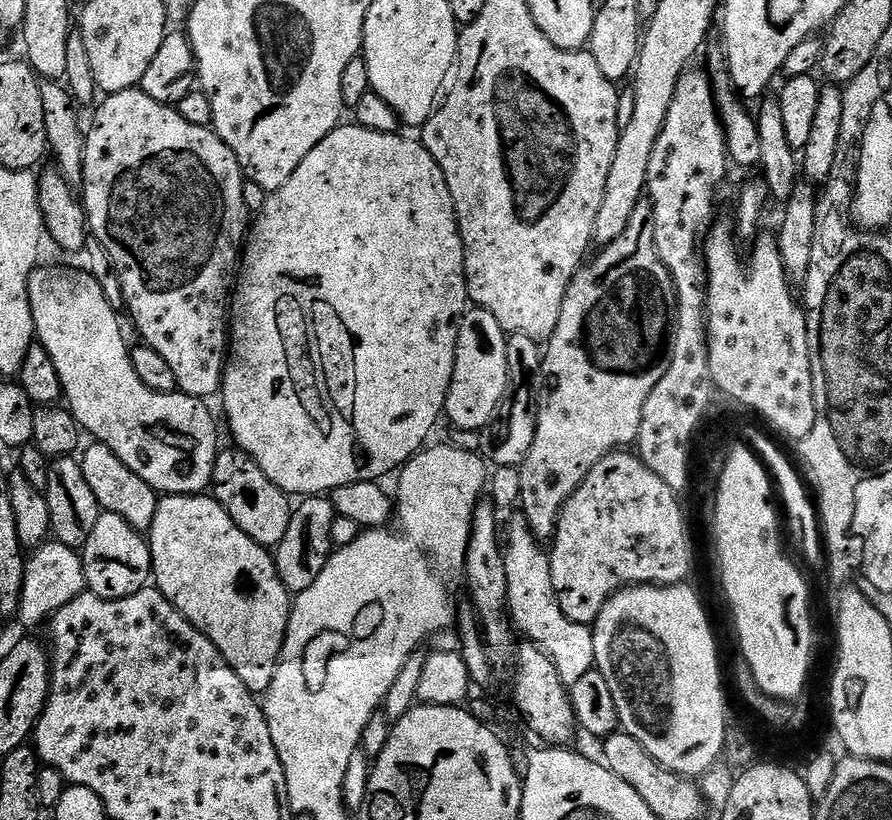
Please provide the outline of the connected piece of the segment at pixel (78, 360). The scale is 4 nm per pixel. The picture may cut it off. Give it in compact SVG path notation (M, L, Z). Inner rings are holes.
M37 267L36 271L30 274L28 297L30 298L30 310L36 327L35 339L50 354L50 358L54 362L54 370L58 370L58 378L62 378L63 399L66 401L66 407L81 429L87 435L89 432L93 441L106 445L118 458L122 458L122 462L126 462L126 466L130 466L130 470L134 470L134 474L138 474L138 478L142 478L142 482L149 484L156 493L169 496L199 496L207 493L212 486L214 462L218 451L218 445L216 445L216 420L212 417L211 410L204 405L207 403L203 399L195 396L185 396L179 390L175 392L155 392L150 390L144 385L142 378L138 378L138 374L134 374L134 362L132 361L130 344L124 341L124 336L120 333L119 315L121 313L107 301L102 286L95 281L90 272L87 270L79 272L76 268Z

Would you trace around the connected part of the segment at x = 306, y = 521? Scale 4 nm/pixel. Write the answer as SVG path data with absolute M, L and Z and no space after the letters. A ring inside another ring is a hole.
M323 495L301 499L295 505L290 526L286 529L286 538L282 538L282 542L274 549L276 569L289 592L295 594L314 586L314 578L322 574L328 557L334 551L332 527L336 517L331 499Z

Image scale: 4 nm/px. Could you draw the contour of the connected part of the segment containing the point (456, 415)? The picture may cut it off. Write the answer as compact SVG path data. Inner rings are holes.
M478 307L464 313L458 330L454 374L444 403L446 420L454 427L464 432L479 433L495 420L508 389L507 345L508 336L504 328L498 326L498 318L494 318L494 314Z

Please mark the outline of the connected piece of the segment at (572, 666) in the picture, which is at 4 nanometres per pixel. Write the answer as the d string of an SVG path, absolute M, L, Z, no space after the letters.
M516 518L516 521L506 528L506 547L503 554L506 562L508 611L515 629L552 657L565 687L573 686L594 664L591 627L570 622L570 618L562 614L562 606L556 604L554 596L549 553L524 519Z

